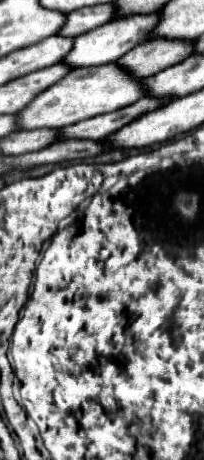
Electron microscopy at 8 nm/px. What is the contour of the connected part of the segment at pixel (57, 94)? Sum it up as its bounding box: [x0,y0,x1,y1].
[16,64,144,130]

